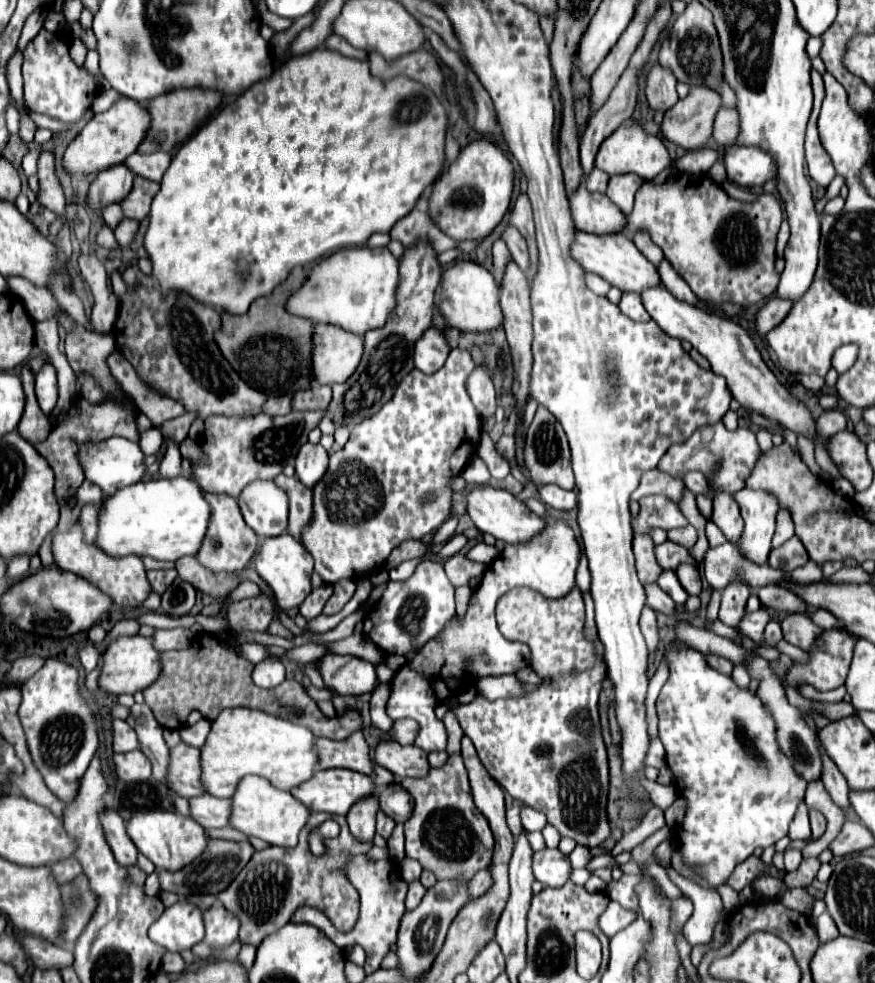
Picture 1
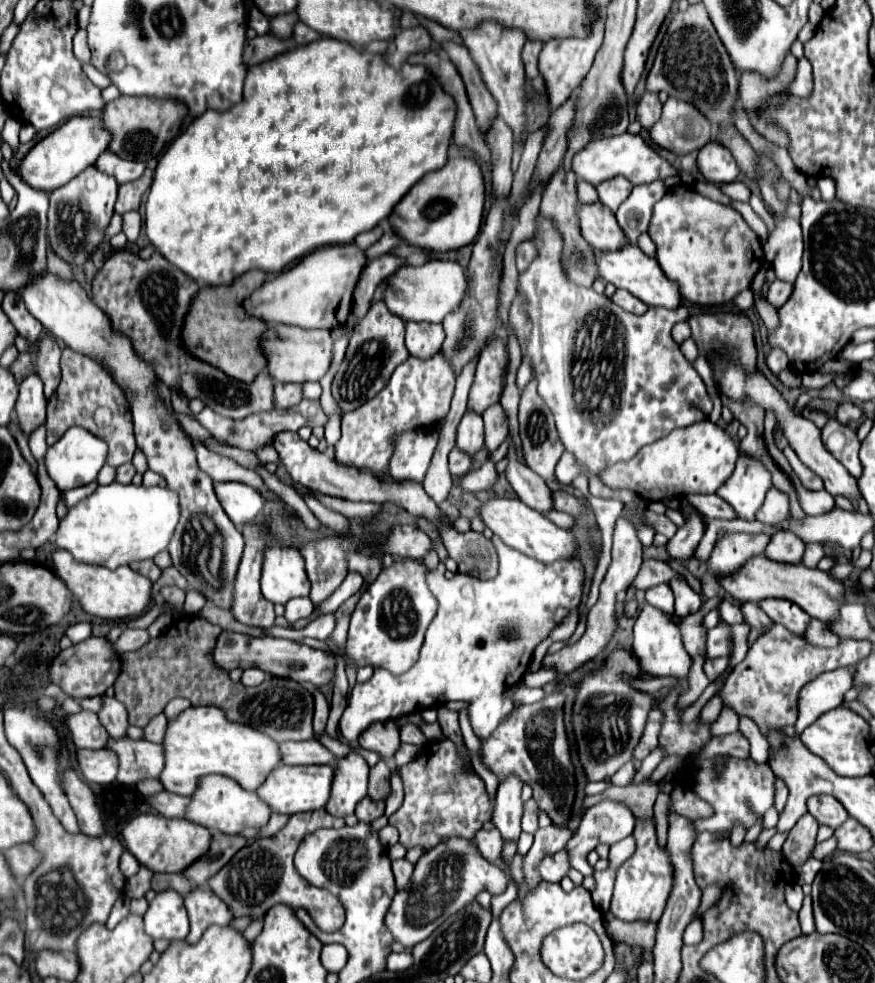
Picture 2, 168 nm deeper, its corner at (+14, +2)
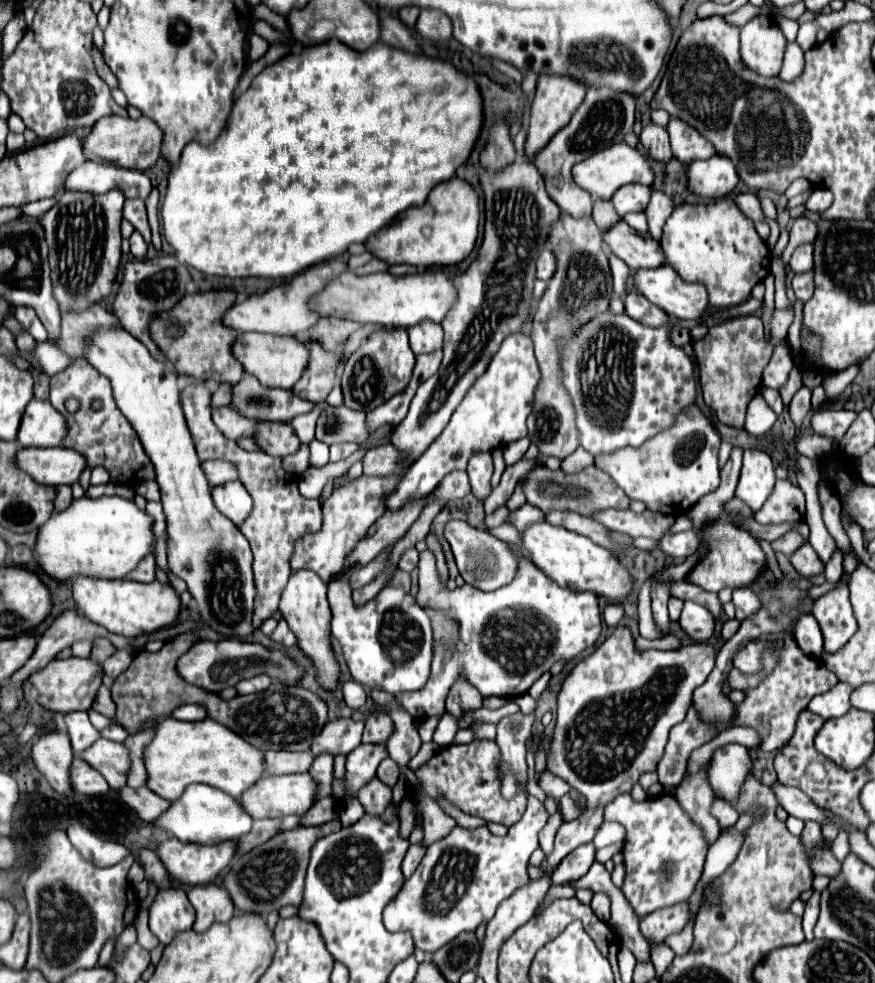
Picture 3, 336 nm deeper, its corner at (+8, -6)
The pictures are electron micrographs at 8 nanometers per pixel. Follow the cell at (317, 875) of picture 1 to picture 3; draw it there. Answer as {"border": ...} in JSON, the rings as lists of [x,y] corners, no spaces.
{"border":[[[339,818],[321,824],[319,828],[293,828],[287,832],[281,832],[261,844],[259,848],[253,848],[251,852],[235,858],[223,876],[223,886],[229,892],[235,908],[239,912],[253,912],[267,916],[273,910],[279,910],[283,906],[301,906],[303,902],[303,886],[305,886],[305,870],[309,862],[309,852],[315,842],[315,838],[321,838],[329,832],[335,832],[341,828]]]}

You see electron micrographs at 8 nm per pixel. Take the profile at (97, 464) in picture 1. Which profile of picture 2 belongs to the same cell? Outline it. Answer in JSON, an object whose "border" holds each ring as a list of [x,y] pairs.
{"border":[[[73,426],[65,432],[65,436],[59,442],[47,448],[45,470],[49,478],[57,484],[57,488],[65,492],[65,490],[93,482],[97,478],[97,472],[105,464],[105,456],[107,456],[107,444],[103,440],[97,440],[97,436],[91,436],[91,432],[87,432],[85,428]]]}

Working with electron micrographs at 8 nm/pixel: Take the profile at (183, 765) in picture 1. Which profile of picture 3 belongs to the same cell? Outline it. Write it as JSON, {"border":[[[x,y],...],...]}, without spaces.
{"border":[[[99,738],[91,748],[87,748],[81,758],[97,768],[113,790],[119,790],[127,784],[127,774],[131,770],[131,758],[121,742]]]}

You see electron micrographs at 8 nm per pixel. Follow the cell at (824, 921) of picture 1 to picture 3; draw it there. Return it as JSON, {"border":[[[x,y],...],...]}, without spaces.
{"border":[[[813,892],[813,896],[807,900],[805,914],[803,914],[803,932],[805,932],[807,940],[813,938],[813,928],[815,928],[817,916],[819,916],[819,892]]]}

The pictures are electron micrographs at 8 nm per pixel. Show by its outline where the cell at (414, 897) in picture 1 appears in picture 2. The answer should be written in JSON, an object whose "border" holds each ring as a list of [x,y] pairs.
{"border":[[[407,858],[401,860],[393,860],[393,874],[395,874],[395,882],[397,882],[397,890],[405,888],[409,884],[409,878],[413,874],[413,864]]]}

